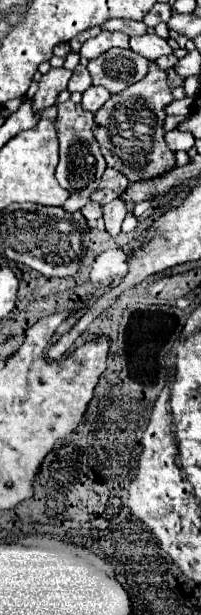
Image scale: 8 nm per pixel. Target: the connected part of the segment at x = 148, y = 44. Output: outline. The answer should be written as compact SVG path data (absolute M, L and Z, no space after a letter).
M144 34L130 38L130 48L138 52L140 56L146 56L148 60L156 60L162 54L172 54L172 48L168 42L156 34Z

